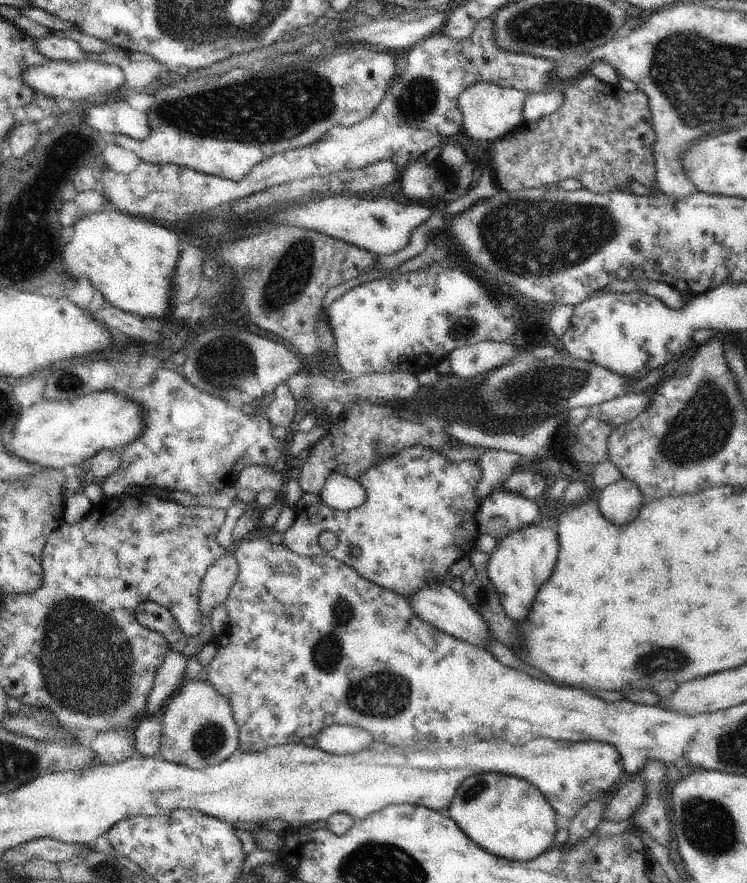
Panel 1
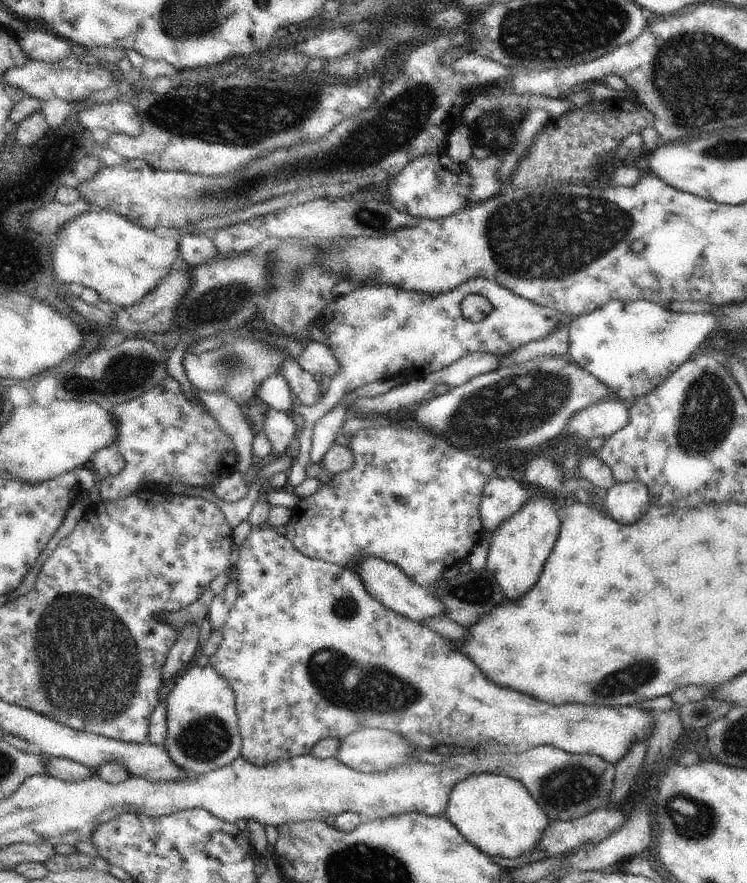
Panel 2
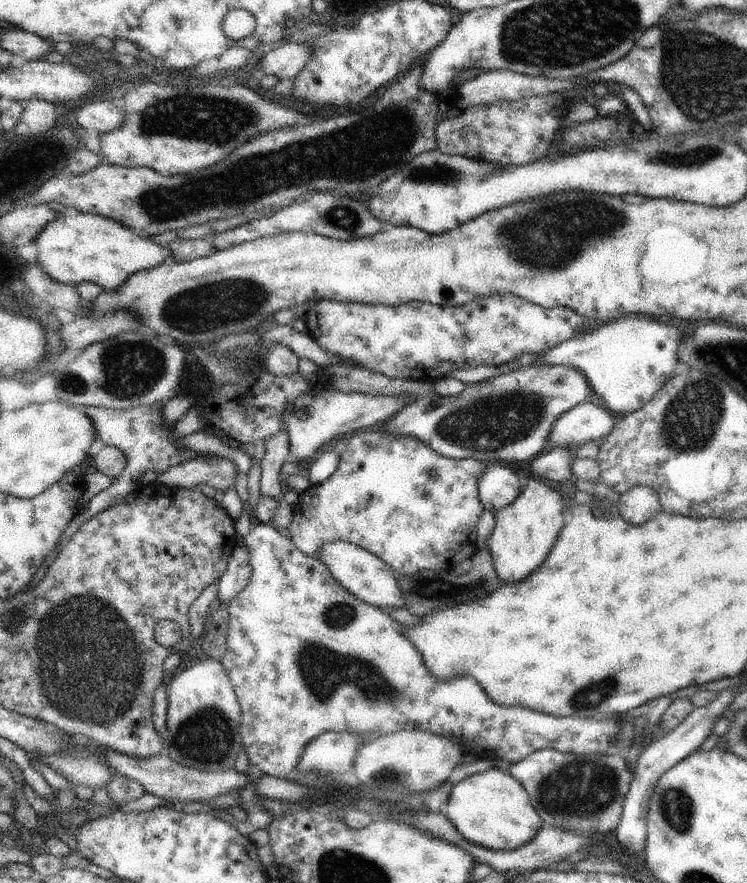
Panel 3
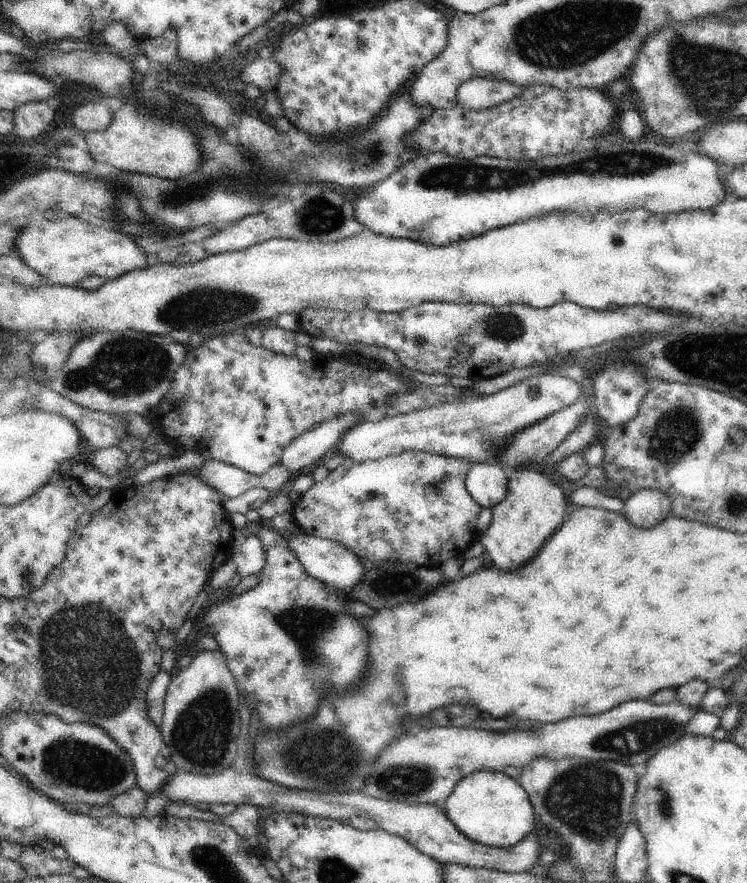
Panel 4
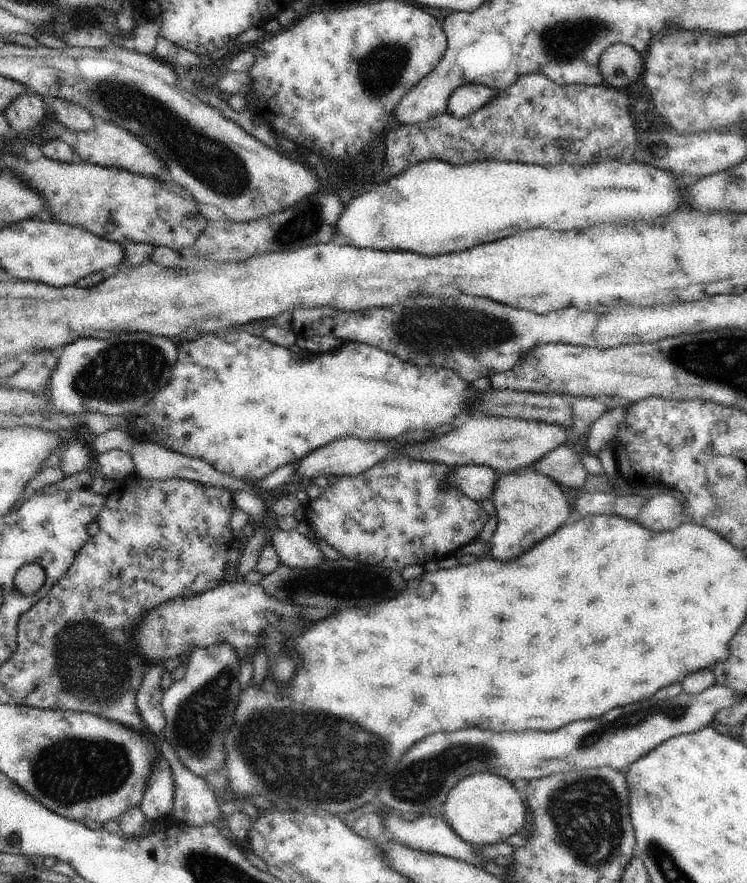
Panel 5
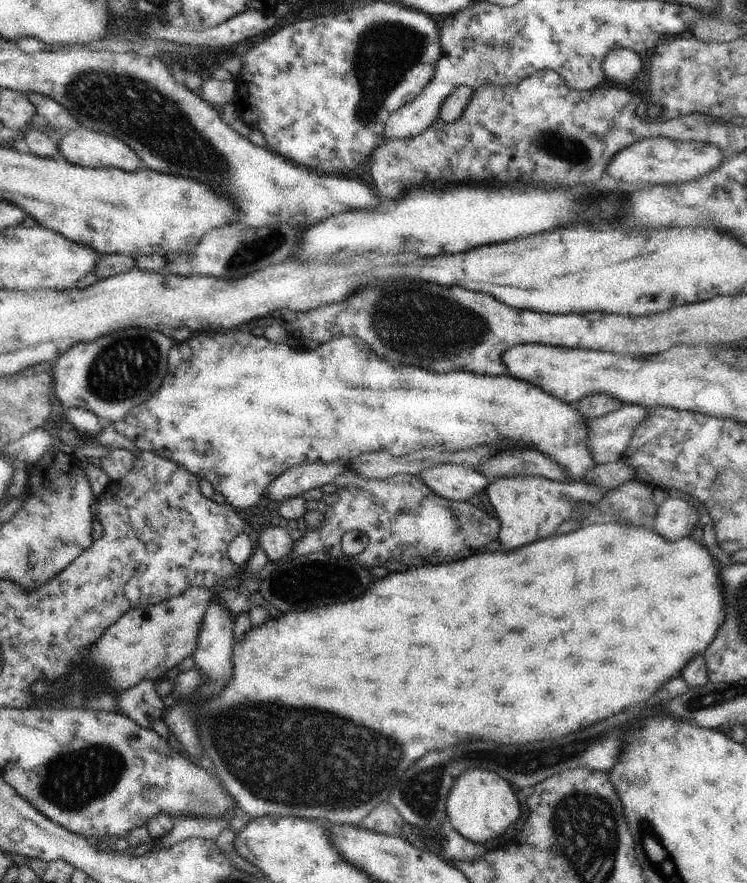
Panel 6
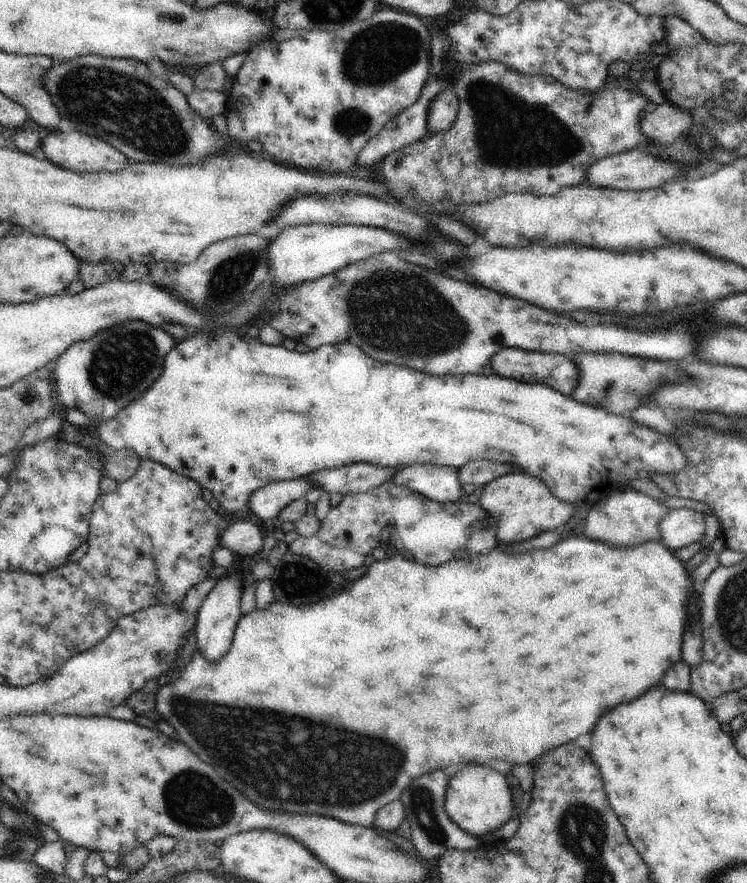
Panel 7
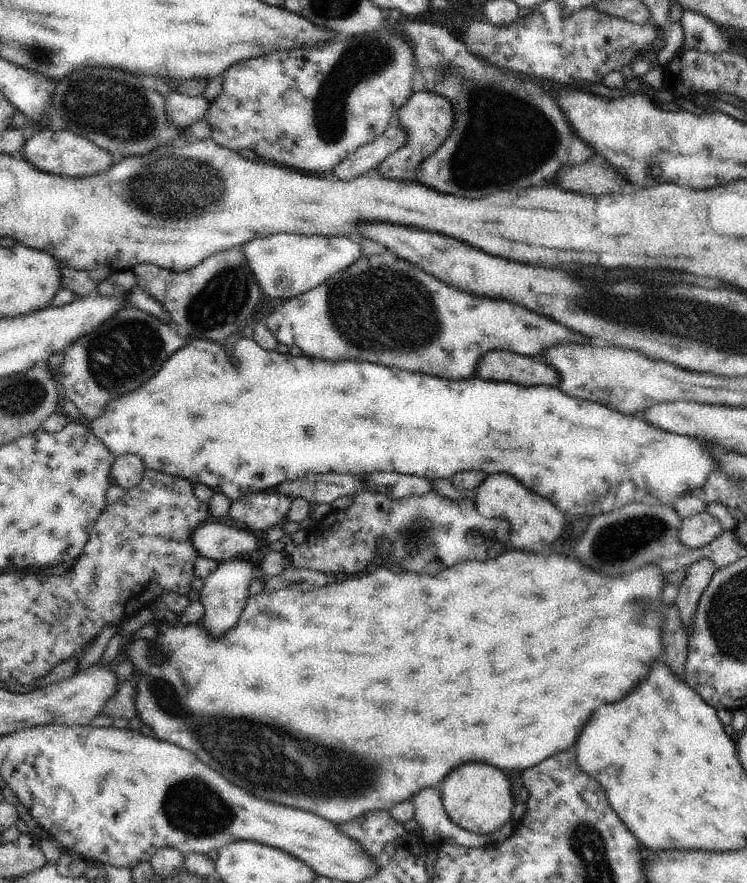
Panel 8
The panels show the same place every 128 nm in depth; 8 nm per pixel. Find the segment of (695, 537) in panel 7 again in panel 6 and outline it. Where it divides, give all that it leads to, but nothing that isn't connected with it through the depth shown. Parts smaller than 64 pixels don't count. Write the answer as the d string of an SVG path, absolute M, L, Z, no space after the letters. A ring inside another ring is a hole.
M670 497L657 510L652 529L666 540L679 541L690 537L699 518L696 506Z

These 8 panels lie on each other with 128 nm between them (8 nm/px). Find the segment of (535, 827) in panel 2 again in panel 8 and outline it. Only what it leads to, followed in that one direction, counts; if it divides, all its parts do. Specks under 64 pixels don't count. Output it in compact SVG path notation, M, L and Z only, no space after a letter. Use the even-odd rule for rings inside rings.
M462 764L444 778L442 800L450 820L461 829L479 835L496 832L508 822L514 810L512 786L508 776L488 764Z

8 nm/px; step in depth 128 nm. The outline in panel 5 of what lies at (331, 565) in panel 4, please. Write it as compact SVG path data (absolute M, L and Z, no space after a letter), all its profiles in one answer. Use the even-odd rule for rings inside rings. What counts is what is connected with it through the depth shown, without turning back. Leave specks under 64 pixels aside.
M282 528L269 538L271 547L276 551L282 565L296 568L315 567L325 559L309 533L303 535L294 530Z

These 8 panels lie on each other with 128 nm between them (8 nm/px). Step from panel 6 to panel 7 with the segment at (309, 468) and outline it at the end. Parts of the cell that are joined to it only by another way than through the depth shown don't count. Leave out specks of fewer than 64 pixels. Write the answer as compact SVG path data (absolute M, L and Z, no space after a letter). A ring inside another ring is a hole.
M307 478L267 484L251 494L247 509L262 522L272 522L292 501L304 497L310 487Z

